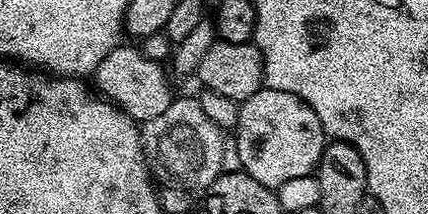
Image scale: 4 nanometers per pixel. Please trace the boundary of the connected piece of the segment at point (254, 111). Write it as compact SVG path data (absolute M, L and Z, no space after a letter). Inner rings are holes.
M261 86L239 104L237 159L240 170L246 171L264 187L277 188L283 181L314 174L317 162L325 152L327 136L319 117L295 93Z

